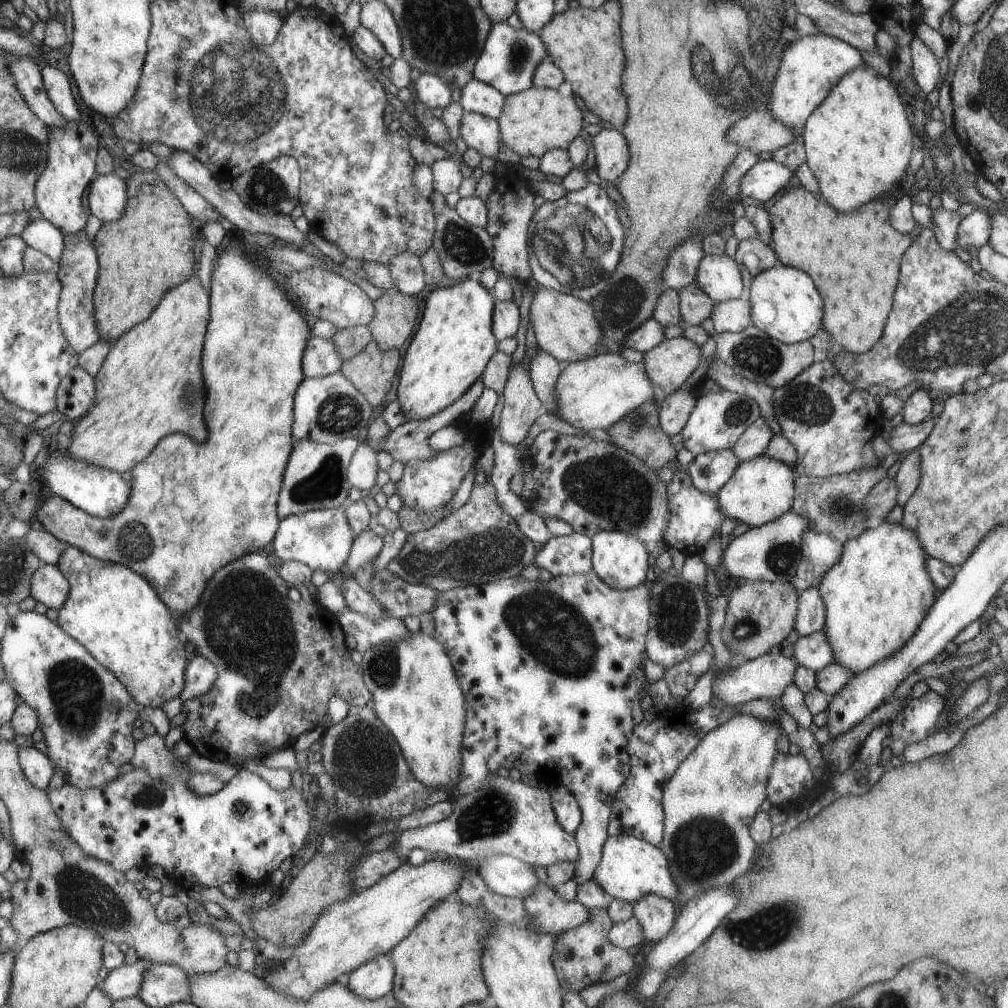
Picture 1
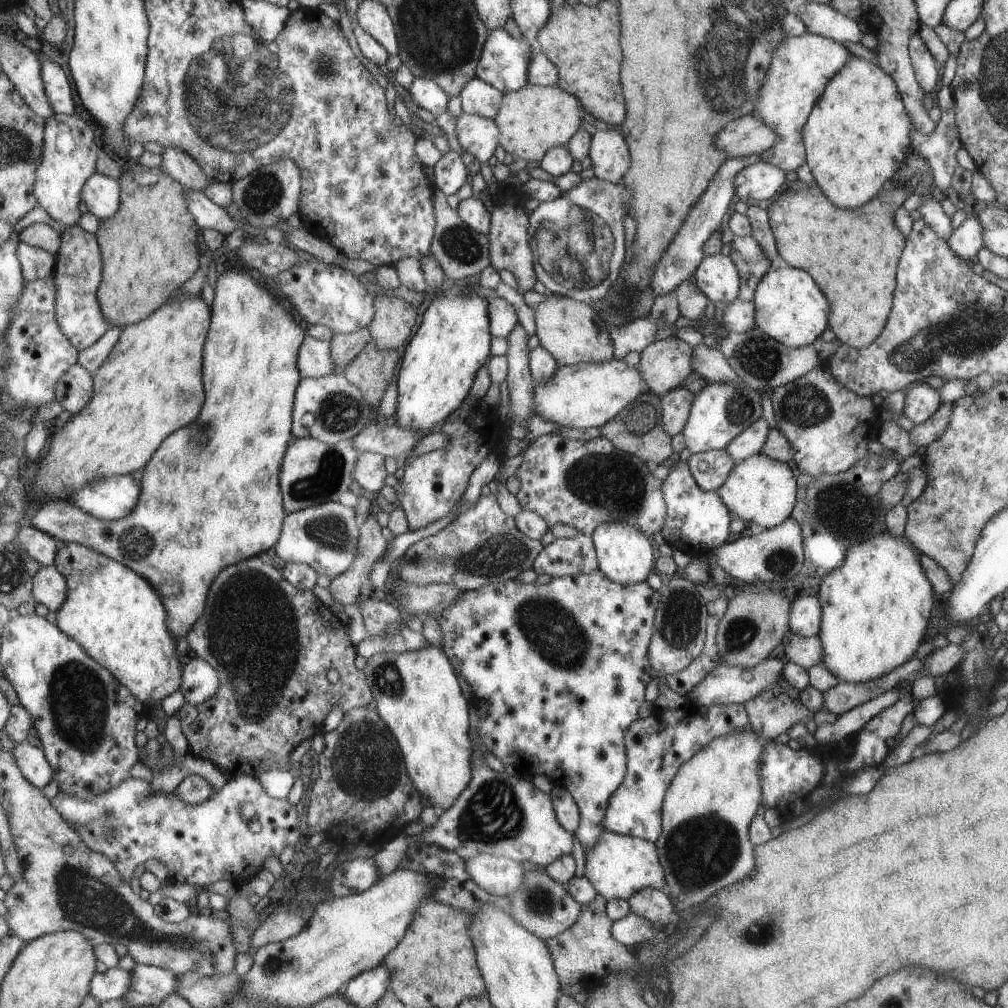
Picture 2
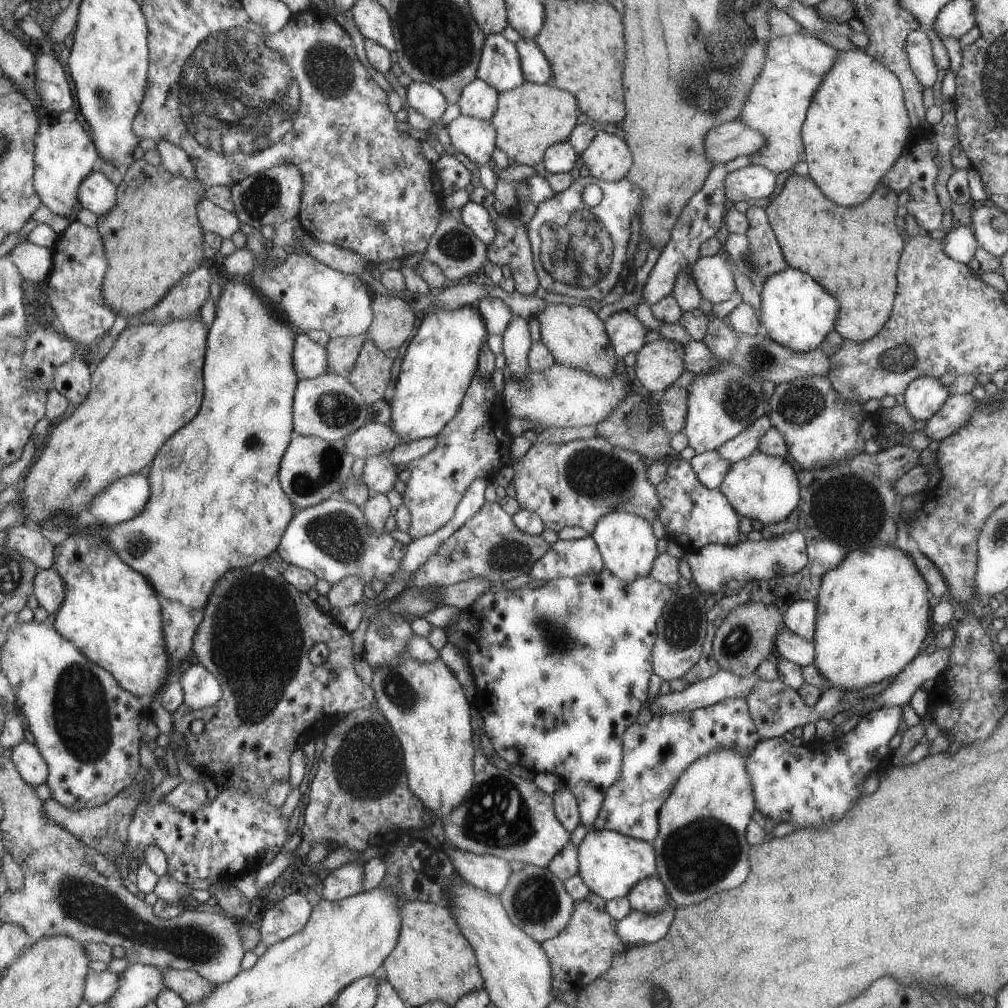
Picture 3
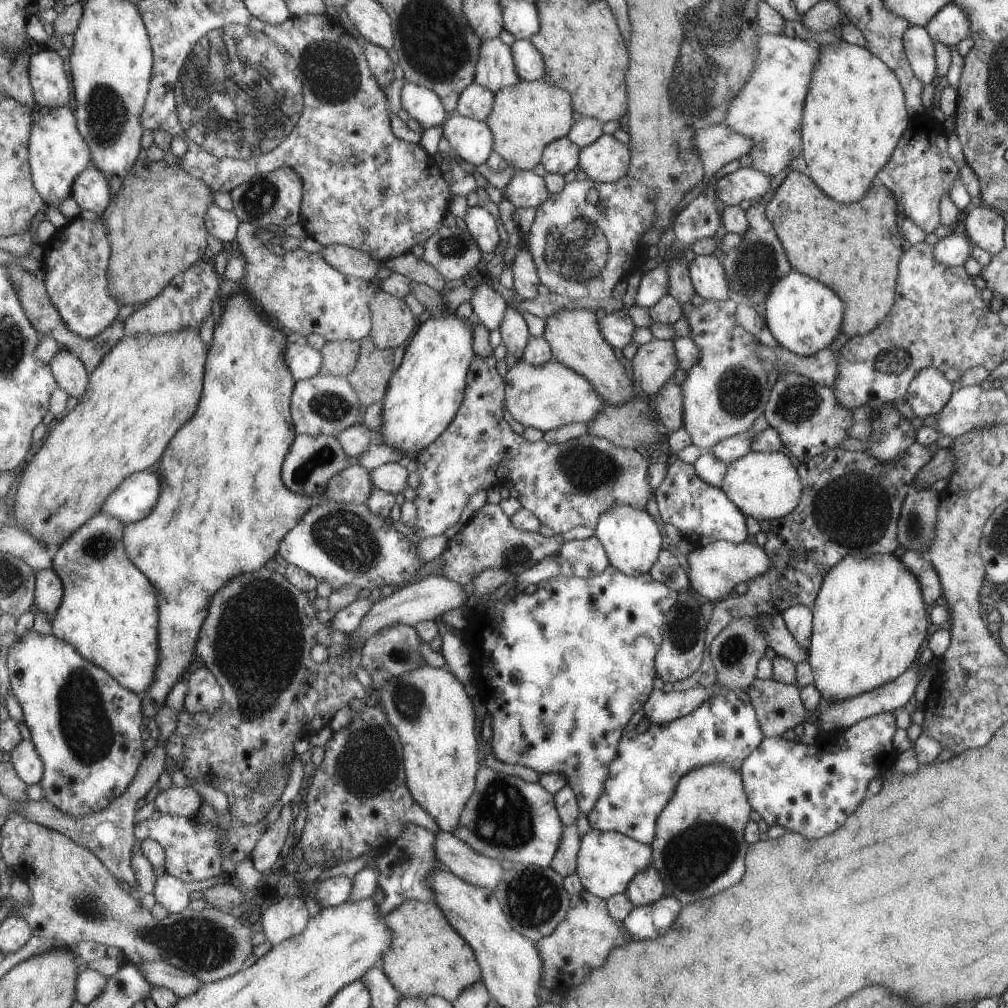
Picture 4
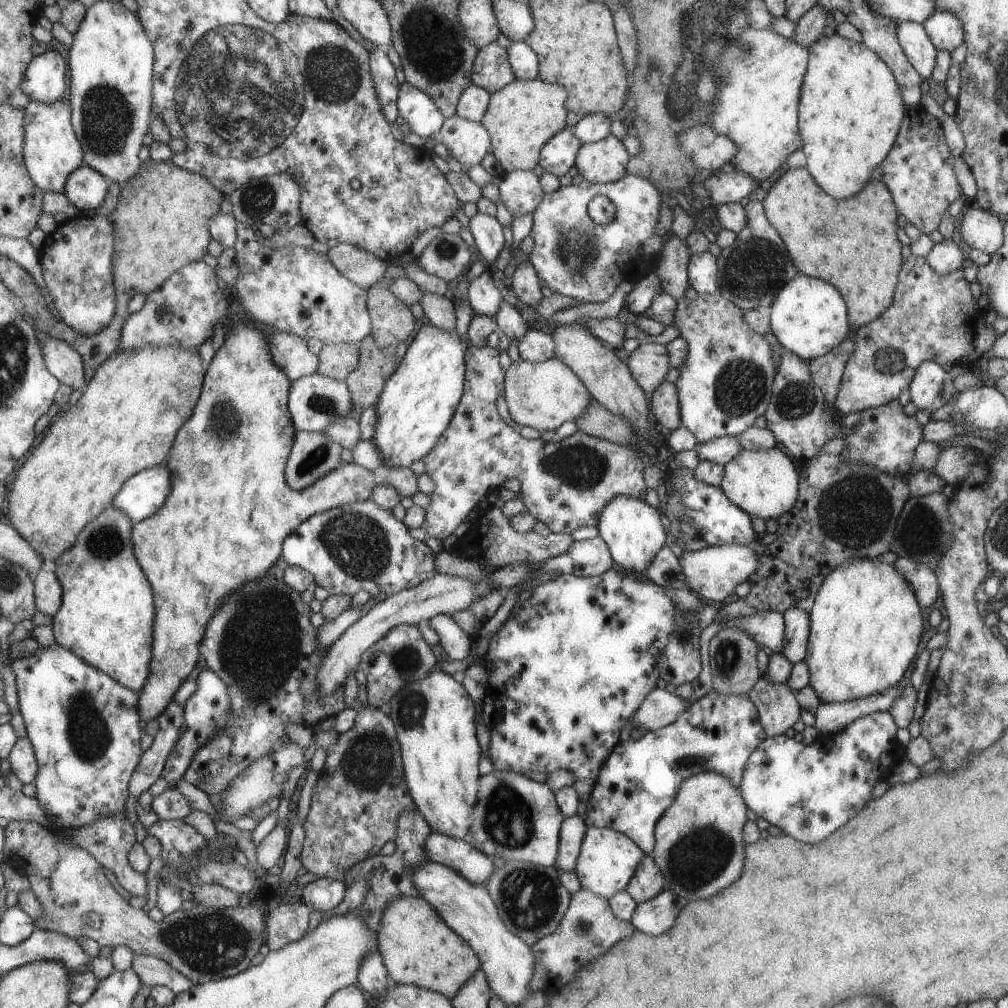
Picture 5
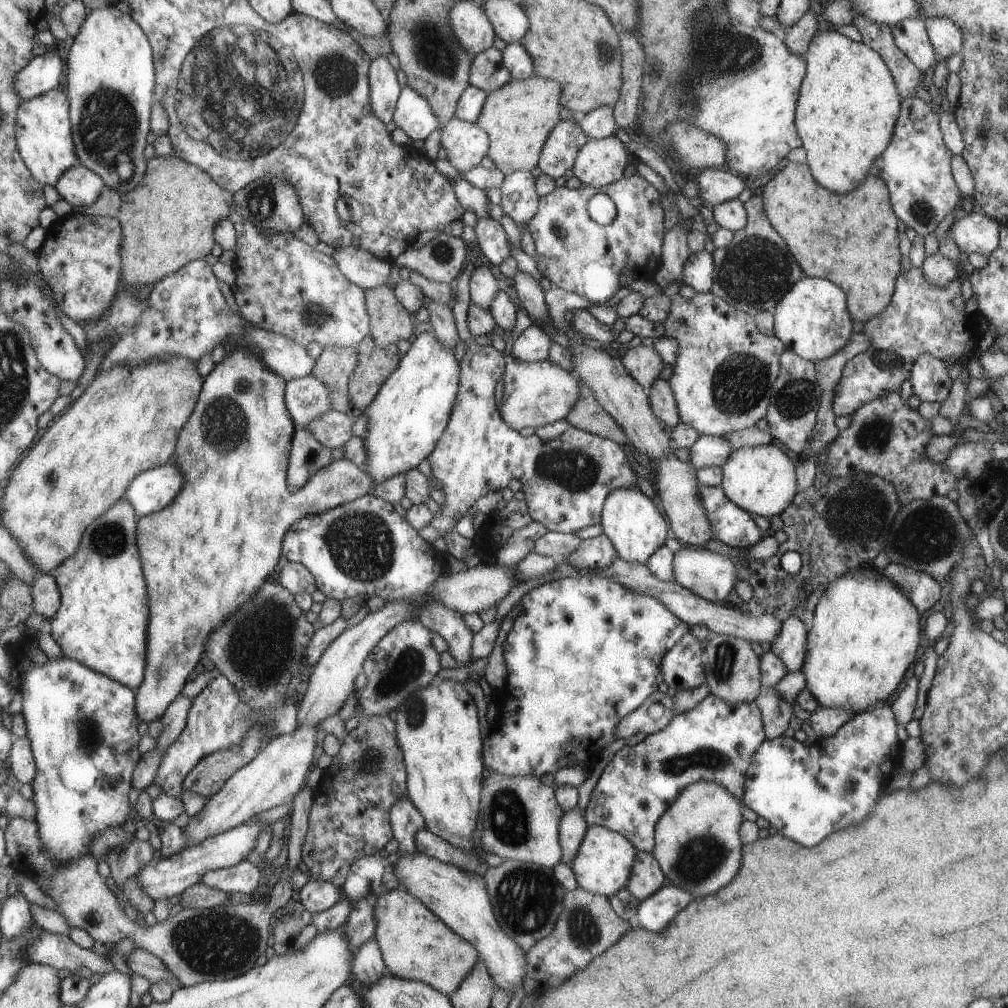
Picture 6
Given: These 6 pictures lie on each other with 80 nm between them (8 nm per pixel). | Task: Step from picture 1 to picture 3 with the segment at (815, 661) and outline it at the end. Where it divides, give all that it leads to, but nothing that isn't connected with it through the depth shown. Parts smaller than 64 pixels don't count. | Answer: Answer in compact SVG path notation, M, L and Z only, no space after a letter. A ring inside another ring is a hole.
M783 626L777 629L772 641L774 642L774 648L782 659L791 661L794 665L800 667L812 664L813 643L799 638L787 627Z

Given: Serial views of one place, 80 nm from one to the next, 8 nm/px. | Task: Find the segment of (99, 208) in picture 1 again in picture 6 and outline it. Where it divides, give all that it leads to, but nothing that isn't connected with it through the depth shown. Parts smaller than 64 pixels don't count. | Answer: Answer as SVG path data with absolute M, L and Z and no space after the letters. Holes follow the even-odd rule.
M79 162L60 178L55 188L61 198L71 204L74 211L81 211L95 204L99 194L107 186L101 176Z

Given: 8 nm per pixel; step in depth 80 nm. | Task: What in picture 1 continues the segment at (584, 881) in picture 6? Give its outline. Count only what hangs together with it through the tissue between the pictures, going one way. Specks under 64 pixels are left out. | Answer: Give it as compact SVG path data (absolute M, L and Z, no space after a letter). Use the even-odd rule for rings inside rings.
M611 835L605 839L601 852L591 879L612 899L634 903L646 894L656 894L675 902L677 884L669 874L668 859L659 846L653 846L645 842L645 839L638 839L633 835Z

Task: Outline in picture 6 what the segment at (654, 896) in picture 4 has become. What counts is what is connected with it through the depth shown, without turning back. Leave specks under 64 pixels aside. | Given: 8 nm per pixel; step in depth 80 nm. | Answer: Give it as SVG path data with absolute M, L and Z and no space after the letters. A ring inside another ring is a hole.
M636 851L631 876L625 886L627 890L640 901L655 893L665 882L664 871L652 853Z

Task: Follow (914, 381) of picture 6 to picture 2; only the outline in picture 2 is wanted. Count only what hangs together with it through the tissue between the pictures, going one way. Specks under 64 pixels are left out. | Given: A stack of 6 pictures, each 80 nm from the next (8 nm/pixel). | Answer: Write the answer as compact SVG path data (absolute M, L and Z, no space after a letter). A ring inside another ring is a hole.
M915 383L904 394L902 415L916 425L931 417L939 405L937 389L927 383Z

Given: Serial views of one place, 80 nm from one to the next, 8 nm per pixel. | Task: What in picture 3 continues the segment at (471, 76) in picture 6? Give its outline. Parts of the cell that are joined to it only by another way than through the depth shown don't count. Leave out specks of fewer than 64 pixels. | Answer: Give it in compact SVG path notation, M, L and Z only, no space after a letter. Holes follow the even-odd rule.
M501 33L487 35L480 50L476 78L488 83L498 93L519 86L524 75L515 43L507 41Z

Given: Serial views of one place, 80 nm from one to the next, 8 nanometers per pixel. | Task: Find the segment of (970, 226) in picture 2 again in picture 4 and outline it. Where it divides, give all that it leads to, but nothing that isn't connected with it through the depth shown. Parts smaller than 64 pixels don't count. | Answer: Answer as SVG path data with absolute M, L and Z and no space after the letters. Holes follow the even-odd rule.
M952 231L932 246L935 260L950 267L963 265L967 257L970 256L969 250L971 250L971 244L964 232L956 234Z

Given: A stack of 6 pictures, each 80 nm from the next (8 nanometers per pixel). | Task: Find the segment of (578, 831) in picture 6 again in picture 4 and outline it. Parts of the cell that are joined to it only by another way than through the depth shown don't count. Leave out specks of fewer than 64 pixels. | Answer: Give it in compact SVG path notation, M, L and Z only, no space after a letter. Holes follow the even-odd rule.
M575 823L564 825L560 844L549 867L556 871L557 874L560 874L562 878L565 875L574 873L576 871L576 856L579 845L580 837L577 825Z

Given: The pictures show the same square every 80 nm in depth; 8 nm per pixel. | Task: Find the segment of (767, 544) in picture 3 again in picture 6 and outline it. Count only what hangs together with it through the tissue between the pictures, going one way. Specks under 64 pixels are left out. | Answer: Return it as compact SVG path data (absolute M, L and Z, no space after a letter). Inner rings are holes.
M680 548L673 553L672 575L673 581L679 586L690 590L693 594L700 596L710 603L723 600L723 596L729 594L729 590L734 588L735 583L735 565L738 560L742 560L747 555L741 554L735 558L721 558L707 549L693 550L693 548Z

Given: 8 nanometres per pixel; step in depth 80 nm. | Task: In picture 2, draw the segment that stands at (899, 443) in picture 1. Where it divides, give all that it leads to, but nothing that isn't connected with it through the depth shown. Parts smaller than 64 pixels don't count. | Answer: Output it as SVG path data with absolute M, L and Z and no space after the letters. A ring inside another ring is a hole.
M941 403L935 413L922 423L916 424L908 431L910 442L919 446L926 446L944 433L944 428L951 421L951 403Z

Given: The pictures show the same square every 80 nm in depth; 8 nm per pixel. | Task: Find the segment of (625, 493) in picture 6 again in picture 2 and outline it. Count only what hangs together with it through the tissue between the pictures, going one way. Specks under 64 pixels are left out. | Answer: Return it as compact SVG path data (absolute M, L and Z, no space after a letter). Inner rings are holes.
M609 521L601 525L597 525L594 532L591 533L592 543L596 552L598 569L609 580L620 583L621 585L632 585L638 583L639 580L647 578L647 574L651 572L651 564L653 564L653 548L651 548L651 540L649 536L643 534L641 529L635 525L629 524L627 521Z

